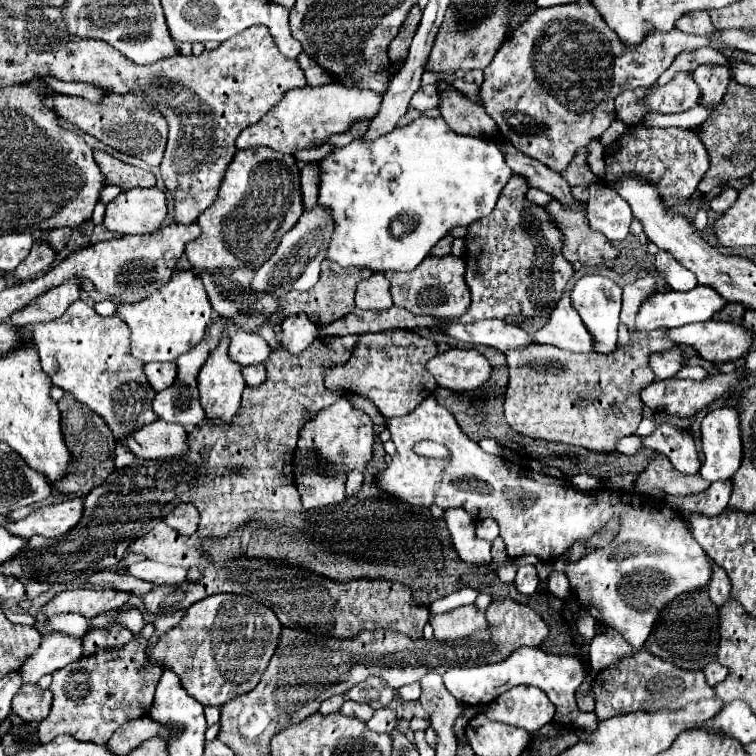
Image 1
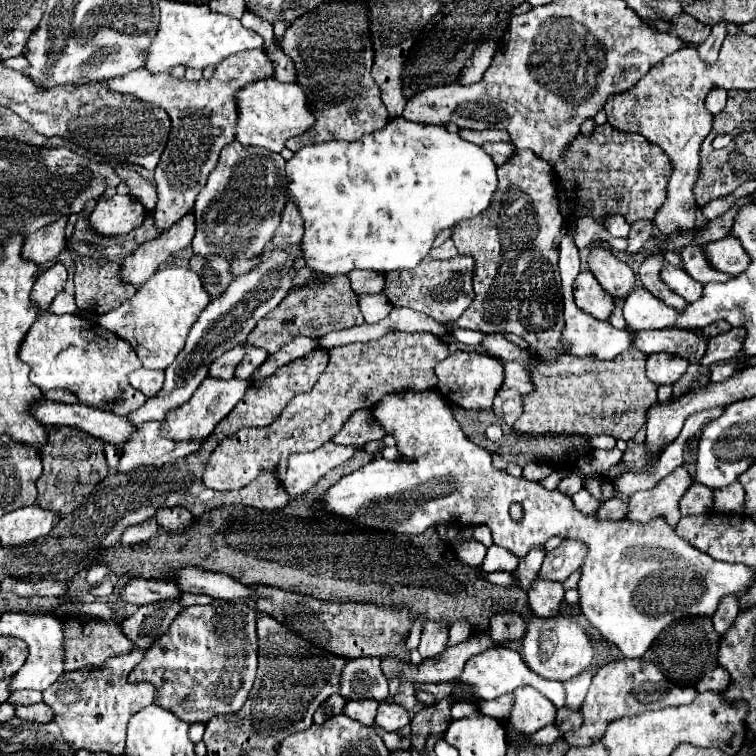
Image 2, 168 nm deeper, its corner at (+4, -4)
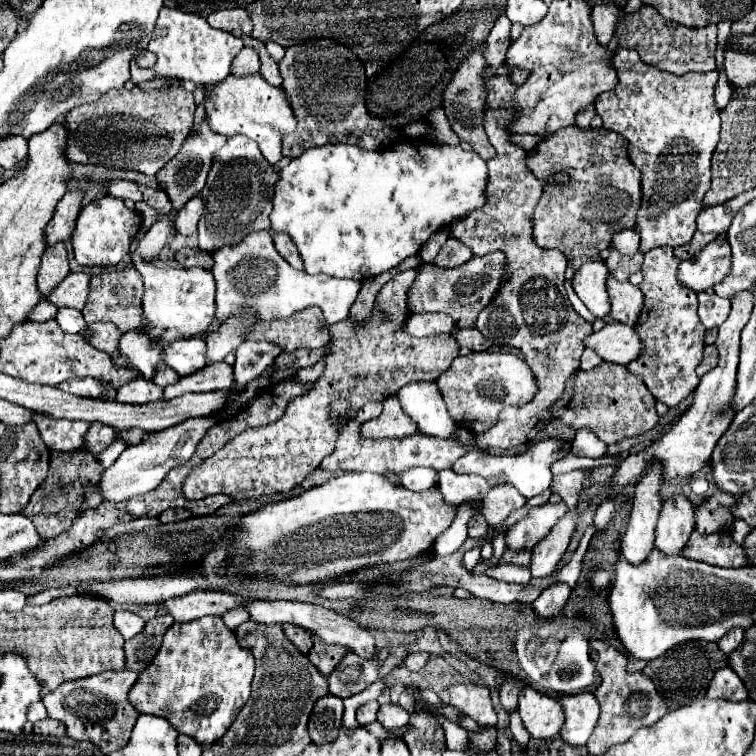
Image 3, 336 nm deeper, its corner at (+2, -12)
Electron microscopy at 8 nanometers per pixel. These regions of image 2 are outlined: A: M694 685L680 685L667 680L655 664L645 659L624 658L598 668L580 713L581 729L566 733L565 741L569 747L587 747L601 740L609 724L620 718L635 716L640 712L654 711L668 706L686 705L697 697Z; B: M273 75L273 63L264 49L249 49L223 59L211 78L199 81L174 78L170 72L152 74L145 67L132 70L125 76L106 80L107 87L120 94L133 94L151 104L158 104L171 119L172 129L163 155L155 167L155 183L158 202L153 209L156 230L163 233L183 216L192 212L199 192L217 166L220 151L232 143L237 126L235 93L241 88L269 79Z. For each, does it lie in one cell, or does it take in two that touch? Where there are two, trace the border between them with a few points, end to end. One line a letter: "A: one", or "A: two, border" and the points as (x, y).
A: one
B: one

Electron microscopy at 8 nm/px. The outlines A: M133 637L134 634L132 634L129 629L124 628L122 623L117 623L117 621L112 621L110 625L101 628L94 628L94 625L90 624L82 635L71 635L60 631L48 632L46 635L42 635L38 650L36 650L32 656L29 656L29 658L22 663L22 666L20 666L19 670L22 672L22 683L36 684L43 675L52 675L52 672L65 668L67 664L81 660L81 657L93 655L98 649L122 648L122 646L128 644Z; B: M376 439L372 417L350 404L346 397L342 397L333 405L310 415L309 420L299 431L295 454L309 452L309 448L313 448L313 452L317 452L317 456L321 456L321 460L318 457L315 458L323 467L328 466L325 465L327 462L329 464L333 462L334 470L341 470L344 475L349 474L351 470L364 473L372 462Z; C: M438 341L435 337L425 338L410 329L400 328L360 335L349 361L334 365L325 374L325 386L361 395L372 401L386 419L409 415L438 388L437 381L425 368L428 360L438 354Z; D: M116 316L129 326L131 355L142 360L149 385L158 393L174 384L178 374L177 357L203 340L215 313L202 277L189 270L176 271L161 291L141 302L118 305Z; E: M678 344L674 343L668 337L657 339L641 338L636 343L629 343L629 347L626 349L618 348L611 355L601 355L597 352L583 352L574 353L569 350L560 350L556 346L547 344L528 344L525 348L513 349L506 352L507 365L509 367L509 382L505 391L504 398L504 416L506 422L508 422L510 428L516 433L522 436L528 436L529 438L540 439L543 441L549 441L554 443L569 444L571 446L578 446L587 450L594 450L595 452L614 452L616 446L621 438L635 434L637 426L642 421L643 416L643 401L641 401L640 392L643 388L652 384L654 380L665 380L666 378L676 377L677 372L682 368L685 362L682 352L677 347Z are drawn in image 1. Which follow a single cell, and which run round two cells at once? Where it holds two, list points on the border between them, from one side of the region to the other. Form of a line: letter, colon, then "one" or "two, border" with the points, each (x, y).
A: two, border (94, 628), (84, 636), (82, 641), (84, 656)
B: one
C: one
D: two, border (175, 361), (159, 361), (144, 363)
E: two, border (676, 347), (657, 350), (648, 357), (647, 364), (655, 379)

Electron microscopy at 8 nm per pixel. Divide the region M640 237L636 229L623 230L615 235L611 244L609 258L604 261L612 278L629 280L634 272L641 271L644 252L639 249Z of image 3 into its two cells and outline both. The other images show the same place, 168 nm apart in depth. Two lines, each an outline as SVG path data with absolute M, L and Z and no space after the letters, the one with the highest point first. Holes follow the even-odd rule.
M636 229L623 230L615 235L611 244L612 249L621 253L634 253L640 247L640 237Z
M610 248L609 258L604 261L612 278L619 281L629 280L634 272L641 271L644 262L644 252L637 249L634 253L621 253Z

